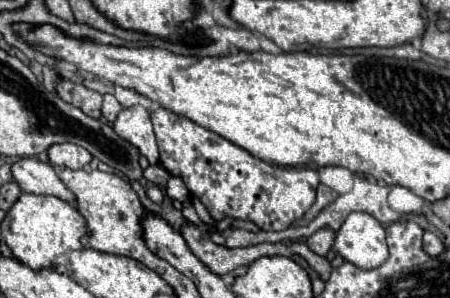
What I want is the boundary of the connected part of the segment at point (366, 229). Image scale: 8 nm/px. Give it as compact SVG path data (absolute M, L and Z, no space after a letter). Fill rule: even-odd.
M352 213L336 233L334 251L360 269L372 269L388 259L384 225L368 213Z

